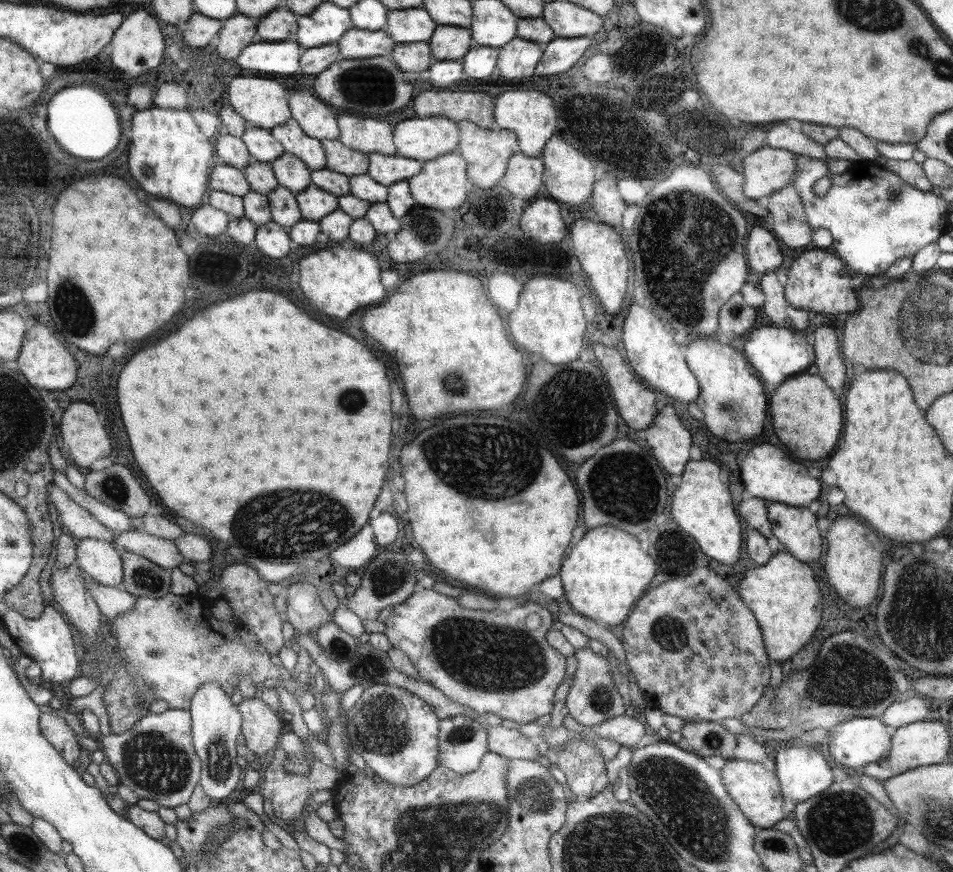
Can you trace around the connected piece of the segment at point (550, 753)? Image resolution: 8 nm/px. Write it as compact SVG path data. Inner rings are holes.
M570 740L562 748L539 745L540 753L549 757L565 774L573 798L589 799L608 787L606 762L604 758L596 756L590 744Z

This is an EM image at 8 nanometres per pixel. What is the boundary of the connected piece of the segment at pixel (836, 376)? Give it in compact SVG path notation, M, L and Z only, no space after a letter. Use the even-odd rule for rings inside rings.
M828 325L815 330L814 348L817 360L815 373L830 382L830 388L840 390L846 382L846 366L840 356L840 342Z

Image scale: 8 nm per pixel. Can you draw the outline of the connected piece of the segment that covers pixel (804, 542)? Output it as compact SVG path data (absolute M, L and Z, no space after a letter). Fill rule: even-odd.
M772 501L768 503L767 515L773 535L792 556L806 563L820 558L824 538L818 530L816 516L808 510L808 507Z

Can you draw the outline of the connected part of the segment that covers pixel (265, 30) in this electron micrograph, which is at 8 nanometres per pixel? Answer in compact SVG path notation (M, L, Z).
M281 6L261 18L258 23L256 42L296 41L297 34L296 14Z

